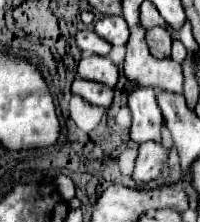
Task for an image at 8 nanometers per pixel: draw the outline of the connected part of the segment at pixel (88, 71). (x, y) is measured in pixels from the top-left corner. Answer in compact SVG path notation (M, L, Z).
M90 55L78 63L78 77L86 81L98 81L114 89L118 83L118 67L108 57Z

